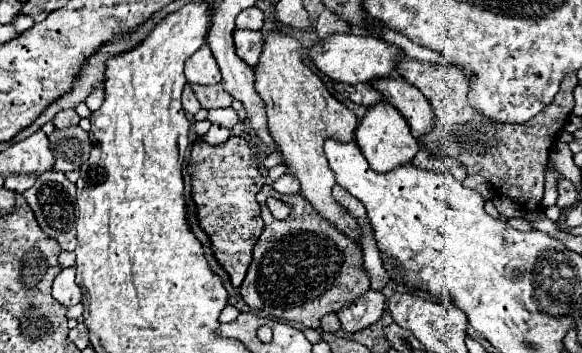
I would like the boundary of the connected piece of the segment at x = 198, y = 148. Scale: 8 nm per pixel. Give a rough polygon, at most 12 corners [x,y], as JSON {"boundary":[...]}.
{"boundary":[[240,136],[196,140],[200,226],[238,288],[264,230],[266,180]]}

